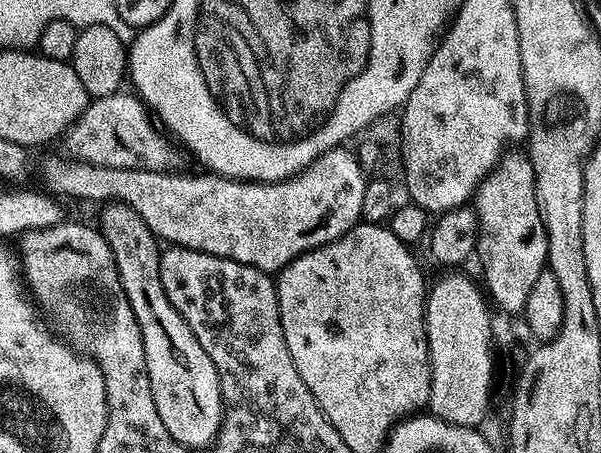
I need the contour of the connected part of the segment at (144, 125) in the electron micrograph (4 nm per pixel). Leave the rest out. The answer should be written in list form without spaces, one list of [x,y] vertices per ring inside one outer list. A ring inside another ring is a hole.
[[[121,91],[97,97],[89,100],[82,115],[66,134],[68,153],[72,156],[69,158],[86,165],[94,165],[97,169],[163,170],[168,149],[159,132],[161,130],[154,124],[149,110],[135,92]]]

